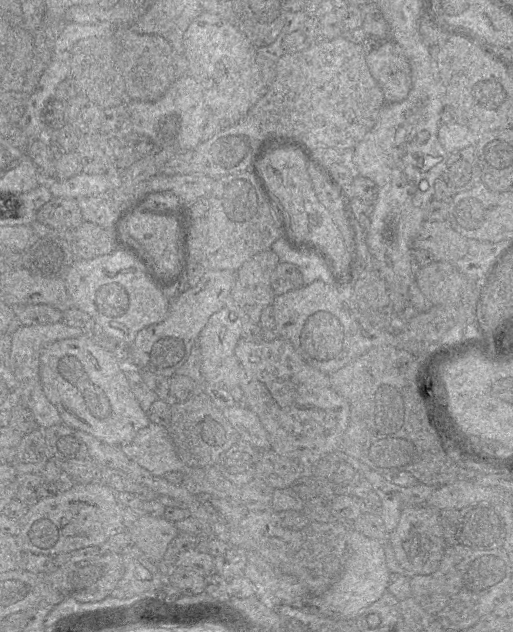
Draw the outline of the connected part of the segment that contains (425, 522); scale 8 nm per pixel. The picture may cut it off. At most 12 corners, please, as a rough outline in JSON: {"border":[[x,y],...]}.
{"border":[[406,507],[388,542],[409,574],[432,574],[446,549],[440,510]]}

